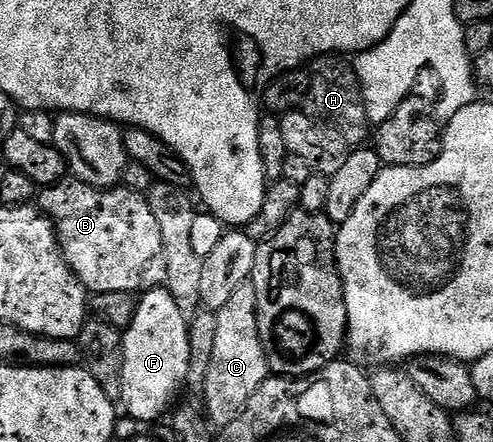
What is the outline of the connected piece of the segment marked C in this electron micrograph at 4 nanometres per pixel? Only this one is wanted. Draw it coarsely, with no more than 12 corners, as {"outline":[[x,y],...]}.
{"outline":[[250,286],[218,309],[208,421],[234,420],[269,378]]}

